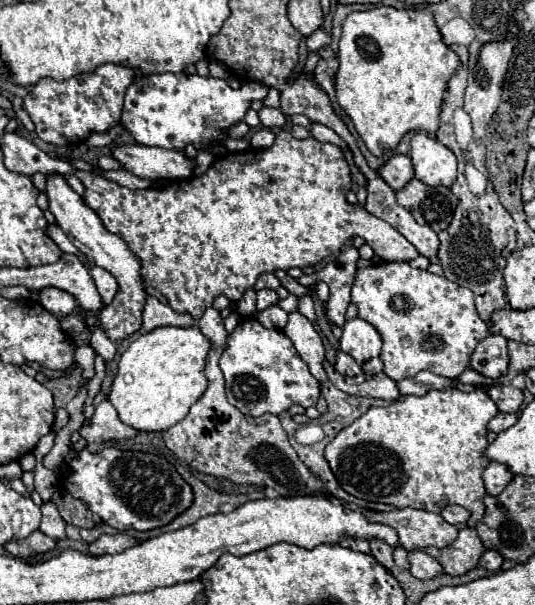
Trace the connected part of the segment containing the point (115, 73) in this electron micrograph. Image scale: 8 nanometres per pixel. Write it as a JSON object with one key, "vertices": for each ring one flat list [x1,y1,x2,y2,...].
{"vertices":[[103,64,91,74,79,74,63,82,39,80,25,96,23,106,29,112,41,140,58,146,77,144,93,132,107,132,111,126,119,124,125,88,139,78,141,76,135,68,123,64]]}

